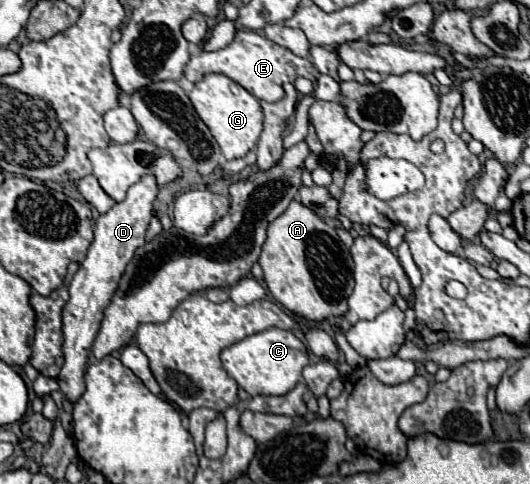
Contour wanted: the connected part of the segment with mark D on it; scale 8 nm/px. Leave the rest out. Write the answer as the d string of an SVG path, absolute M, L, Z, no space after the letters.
M143 175L139 183L131 185L127 191L127 197L121 203L115 203L107 213L99 215L95 221L95 239L87 251L85 261L81 263L79 271L75 273L71 285L69 285L69 301L63 307L63 355L65 365L59 373L59 387L63 395L69 401L77 401L81 393L85 391L83 373L89 361L89 349L91 343L99 331L99 323L103 319L103 311L107 303L111 303L111 295L115 293L115 287L119 287L119 279L123 277L123 271L127 263L133 259L135 251L145 243L145 231L151 221L153 201L159 195L159 187L155 183L155 175Z

